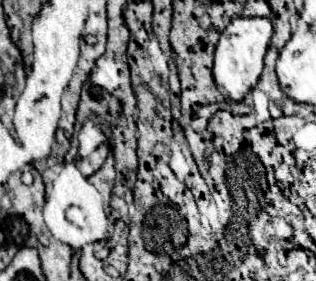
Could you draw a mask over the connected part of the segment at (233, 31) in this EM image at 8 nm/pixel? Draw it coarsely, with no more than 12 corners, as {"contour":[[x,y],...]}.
{"contour":[[235,17],[215,49],[213,77],[229,99],[257,85],[273,25]]}

